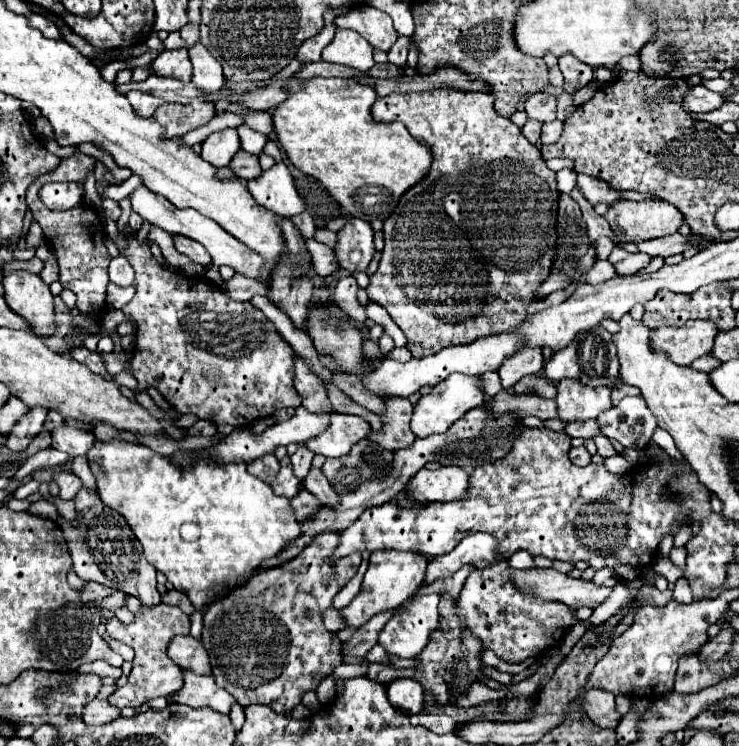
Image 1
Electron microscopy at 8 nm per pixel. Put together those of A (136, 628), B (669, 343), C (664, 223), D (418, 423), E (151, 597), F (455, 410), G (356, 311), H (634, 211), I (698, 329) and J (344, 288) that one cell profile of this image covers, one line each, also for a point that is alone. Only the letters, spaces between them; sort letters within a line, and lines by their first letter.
A
B I
C H
D F
E
G J

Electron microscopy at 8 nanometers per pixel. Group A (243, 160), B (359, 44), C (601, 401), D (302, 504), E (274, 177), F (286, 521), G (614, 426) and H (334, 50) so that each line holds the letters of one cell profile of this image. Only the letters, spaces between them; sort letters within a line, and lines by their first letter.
A
B H
C
D
E
F
G

